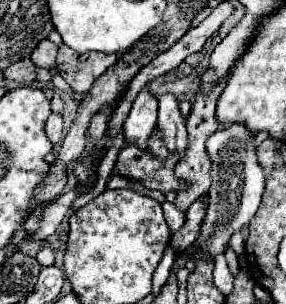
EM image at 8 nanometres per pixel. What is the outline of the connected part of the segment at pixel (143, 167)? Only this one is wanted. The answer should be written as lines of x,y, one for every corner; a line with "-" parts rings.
156,131
150,139
148,151
140,151
136,145
124,145
120,149
114,171
142,181
148,189
158,189
166,193
166,191
184,189
182,181
174,177
176,163
178,157
168,153

